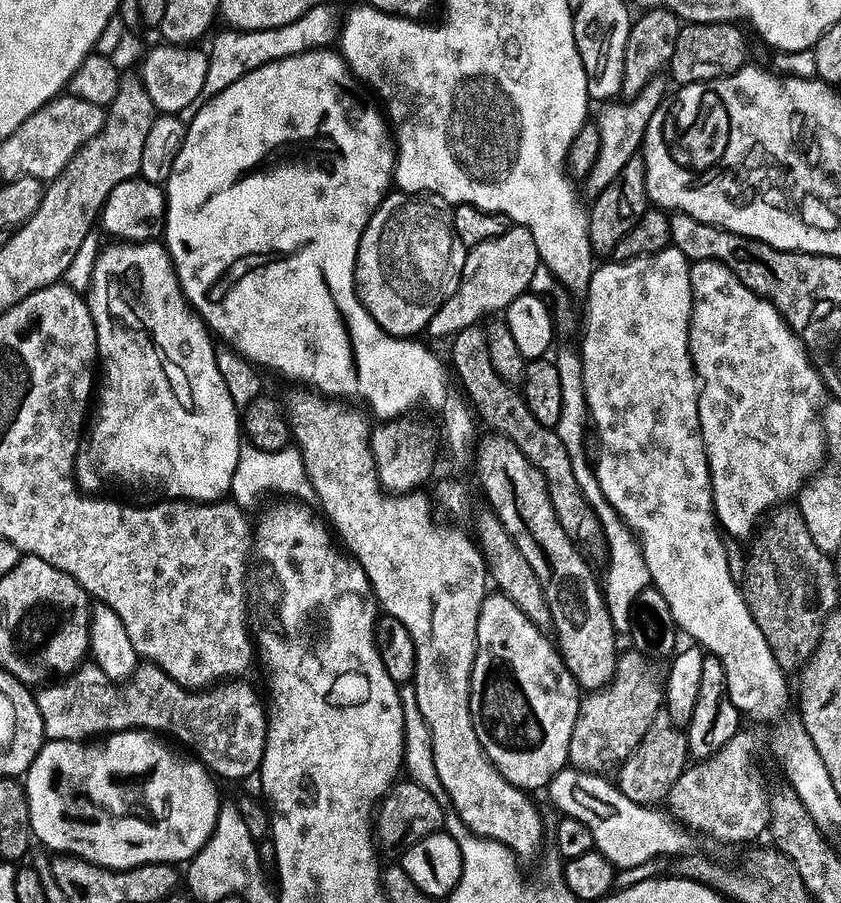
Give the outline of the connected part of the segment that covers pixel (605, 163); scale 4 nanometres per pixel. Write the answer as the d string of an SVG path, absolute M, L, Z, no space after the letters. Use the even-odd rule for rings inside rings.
M664 78L652 80L650 86L646 86L646 90L642 90L642 94L633 96L624 102L628 104L612 102L605 107L608 109L601 114L600 120L598 119L602 150L598 150L598 162L594 162L594 170L586 181L589 197L600 196L602 190L606 190L606 186L610 186L610 182L614 182L614 178L618 178L618 174L622 174L622 170L626 170L626 162L637 159L641 155L646 130L650 126L654 114L661 111L660 103L663 102L664 95L668 92L669 81L665 80Z

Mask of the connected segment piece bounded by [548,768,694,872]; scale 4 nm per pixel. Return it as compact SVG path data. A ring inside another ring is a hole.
M567 768L549 785L548 794L563 817L585 823L594 837L596 851L603 854L617 871L631 872L660 856L678 858L693 851L693 835L669 813L640 806L623 794L605 775Z

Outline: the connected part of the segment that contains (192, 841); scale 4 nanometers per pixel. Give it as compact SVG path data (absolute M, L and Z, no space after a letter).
M143 730L130 732L118 732L101 739L99 742L77 742L74 740L53 740L41 747L36 755L36 761L26 775L26 787L28 789L28 805L30 806L30 818L32 819L32 835L40 840L52 851L52 854L62 856L77 856L91 864L97 864L103 868L113 868L116 872L125 872L131 868L137 868L143 864L171 864L173 866L187 865L203 851L209 840L216 832L216 824L219 821L222 800L220 792L216 789L217 781L211 772L200 763L199 759L187 760L184 756L175 756L159 735Z

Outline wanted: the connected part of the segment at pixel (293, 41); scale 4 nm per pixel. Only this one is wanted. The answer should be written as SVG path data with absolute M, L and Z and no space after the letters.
M331 5L315 7L307 12L298 22L290 26L278 27L266 31L238 31L225 29L218 35L212 48L209 49L209 62L206 85L203 87L200 100L208 103L224 89L229 89L234 82L238 82L246 74L256 69L264 68L276 61L292 59L302 53L321 51L337 43L340 33L340 20L336 18Z

